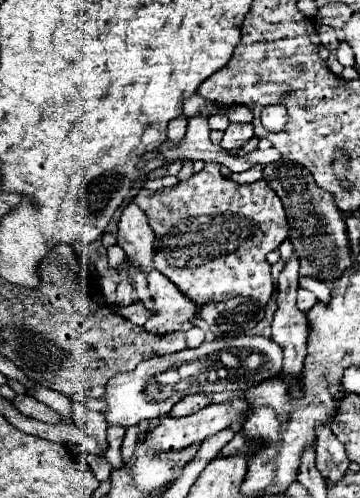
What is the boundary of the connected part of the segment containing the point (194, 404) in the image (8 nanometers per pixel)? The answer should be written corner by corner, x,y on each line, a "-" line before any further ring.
190,394
190,396
184,396
180,402
176,402
168,416
172,416
172,418
190,416
190,414
202,410
202,408
208,406
208,404
210,404
210,400
208,400
204,394

